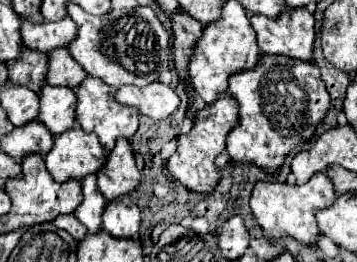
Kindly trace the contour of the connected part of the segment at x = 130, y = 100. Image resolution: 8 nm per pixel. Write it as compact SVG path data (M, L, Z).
M151 82L145 88L123 86L115 92L115 100L127 106L137 106L141 114L153 120L165 120L179 106L179 96L175 94L175 90L161 82Z

